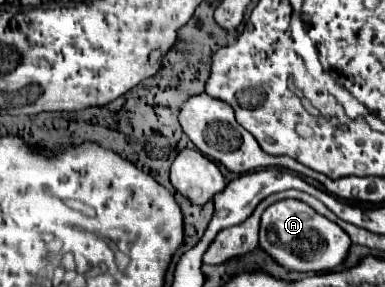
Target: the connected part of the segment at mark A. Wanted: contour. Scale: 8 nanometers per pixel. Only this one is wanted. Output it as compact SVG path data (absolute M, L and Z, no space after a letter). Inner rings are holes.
M285 199L265 209L261 219L259 245L289 271L327 271L335 269L345 259L351 239L337 223L319 215L307 203Z

